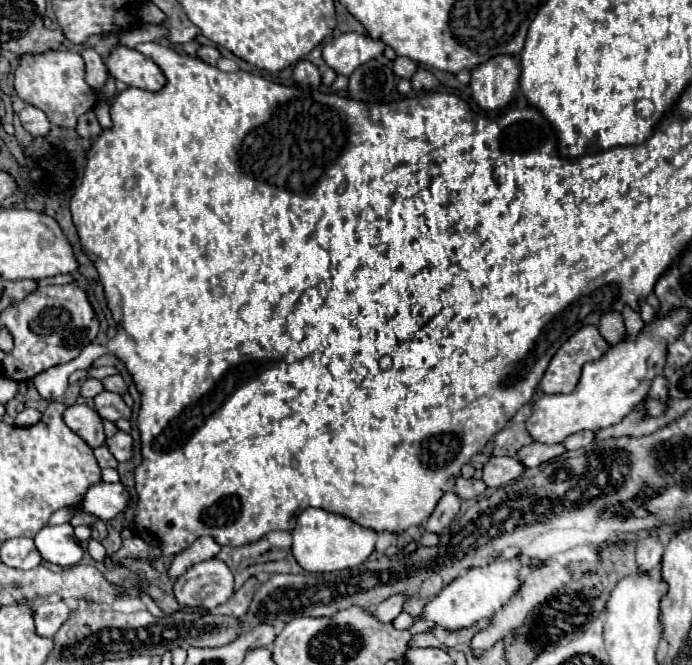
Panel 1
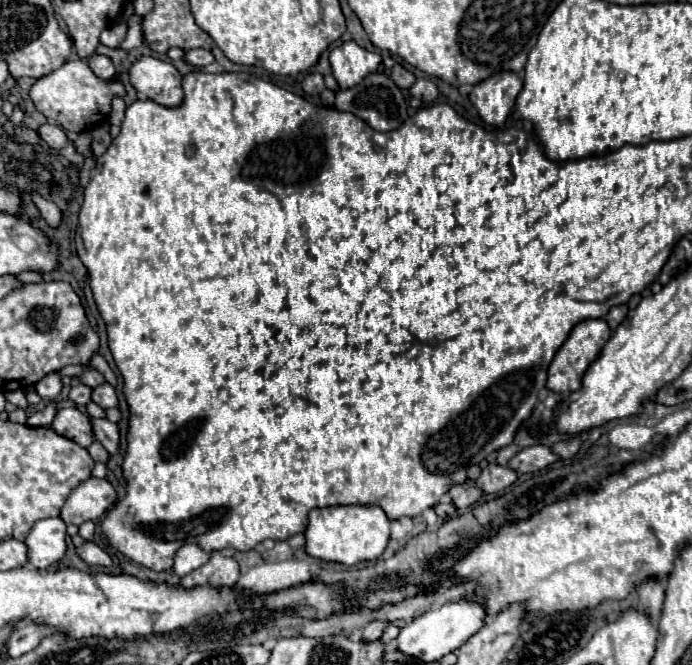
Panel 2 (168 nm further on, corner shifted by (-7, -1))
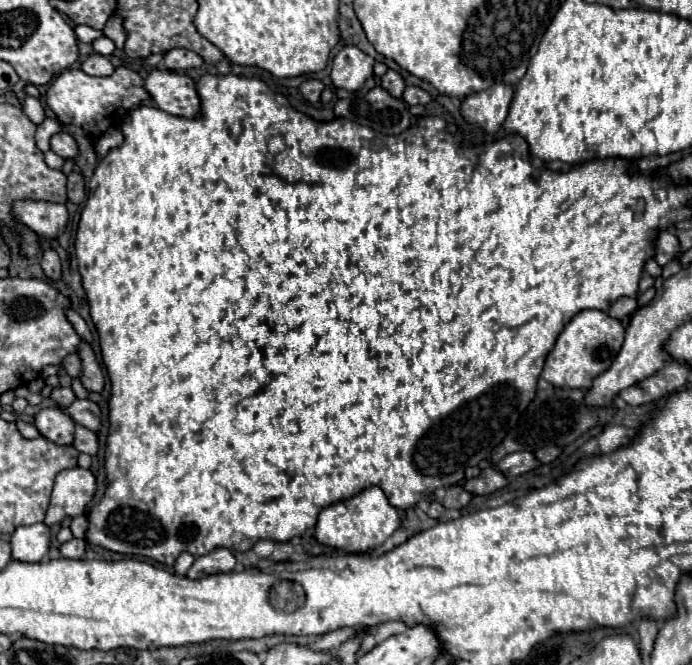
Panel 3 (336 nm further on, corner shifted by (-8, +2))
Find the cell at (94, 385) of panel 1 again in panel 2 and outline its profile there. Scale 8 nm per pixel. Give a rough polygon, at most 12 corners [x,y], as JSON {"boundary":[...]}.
{"boundary":[[80,383],[68,399],[80,407],[90,401],[92,389]]}

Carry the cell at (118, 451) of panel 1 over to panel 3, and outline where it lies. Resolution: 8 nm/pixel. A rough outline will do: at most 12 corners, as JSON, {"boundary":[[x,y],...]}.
{"boundary":[[77,398],[67,408],[77,424],[99,432],[101,410]]}

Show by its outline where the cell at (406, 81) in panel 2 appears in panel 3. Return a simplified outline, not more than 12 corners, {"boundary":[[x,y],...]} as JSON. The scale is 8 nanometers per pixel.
{"boundary":[[387,70],[381,86],[401,98],[405,80],[397,70]]}

